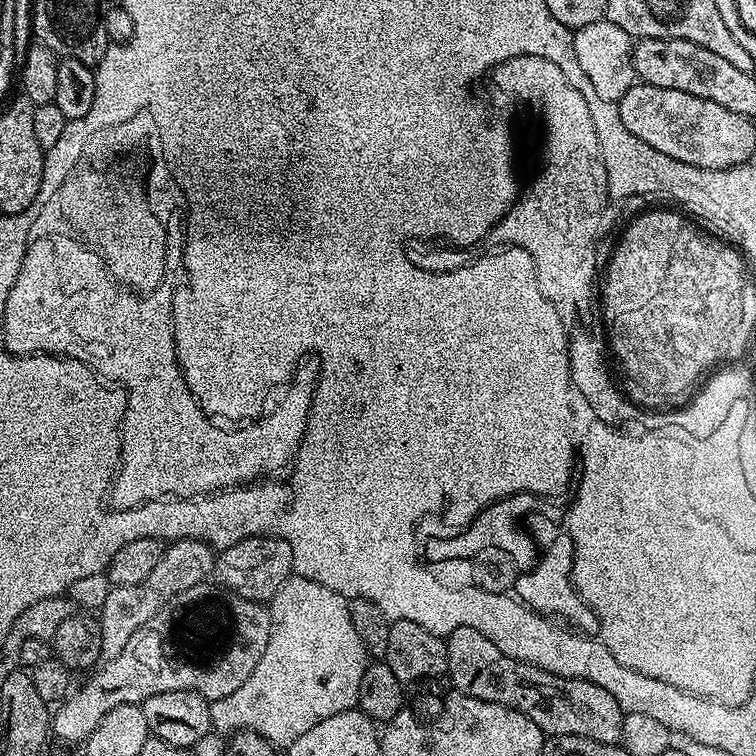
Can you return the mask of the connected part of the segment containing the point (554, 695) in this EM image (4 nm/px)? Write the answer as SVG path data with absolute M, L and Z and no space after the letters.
M473 628L468 631L468 696L518 710L526 714L526 718L530 718L548 736L581 736L590 738L594 742L607 744L614 744L620 740L620 727L625 717L625 713L620 711L620 703L614 698L614 694L602 690L602 686L594 686L594 682L567 680L533 664L518 662L502 654L502 650L498 650L498 646L494 646L494 642L486 638L486 634Z

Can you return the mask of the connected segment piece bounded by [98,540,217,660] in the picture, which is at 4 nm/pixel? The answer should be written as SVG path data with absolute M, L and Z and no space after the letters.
M174 540L165 547L162 558L158 566L154 566L154 571L147 578L142 578L138 586L122 586L112 588L106 602L98 610L98 619L102 626L102 657L104 660L113 660L118 654L122 654L122 649L126 647L126 642L170 602L182 590L190 590L194 586L205 583L213 575L216 566L217 553L209 544L201 540Z

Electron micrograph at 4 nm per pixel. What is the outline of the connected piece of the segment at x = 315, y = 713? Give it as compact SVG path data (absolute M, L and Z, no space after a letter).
M295 574L289 576L288 581L276 591L270 601L270 611L272 613L270 642L266 642L266 651L262 653L262 659L258 661L258 666L254 666L254 674L250 674L250 678L246 678L246 682L242 682L242 686L238 686L238 690L234 690L234 694L226 694L226 698L218 698L209 703L208 709L210 710L213 729L217 733L220 731L228 732L227 734L235 734L242 731L256 732L272 744L287 746L293 744L298 738L302 738L302 734L306 734L306 730L314 730L314 726L318 726L318 722L326 722L326 718L334 718L334 714L353 711L360 702L362 674L368 669L370 657L368 651L364 648L362 638L358 638L358 630L354 630L354 622L350 622L348 606L349 601L345 596L330 590L330 586L322 586L322 582L314 582L305 576L297 576Z

